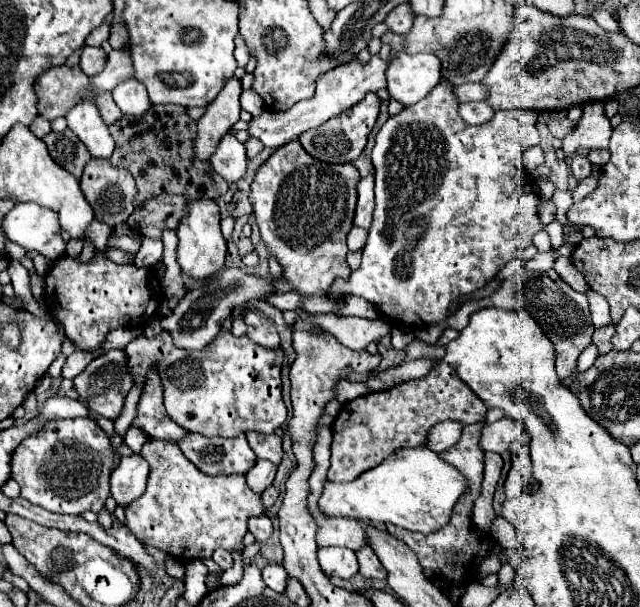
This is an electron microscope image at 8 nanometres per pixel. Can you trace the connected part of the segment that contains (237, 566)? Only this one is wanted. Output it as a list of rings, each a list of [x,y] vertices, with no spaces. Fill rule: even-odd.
[[[236,550],[233,553],[234,564],[226,570],[221,578],[220,583],[223,586],[233,585],[238,583],[243,577],[243,563],[242,563],[243,550]]]

